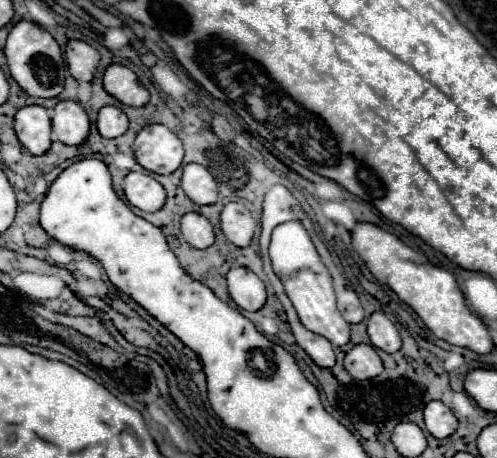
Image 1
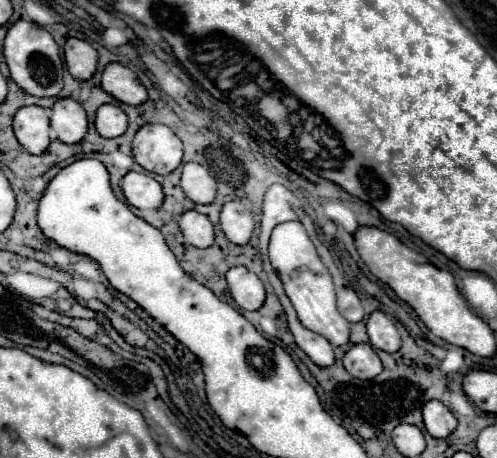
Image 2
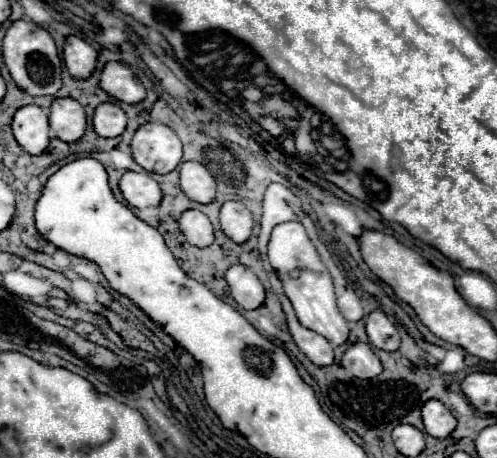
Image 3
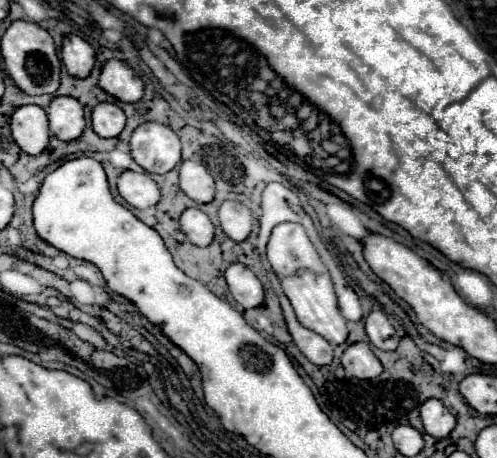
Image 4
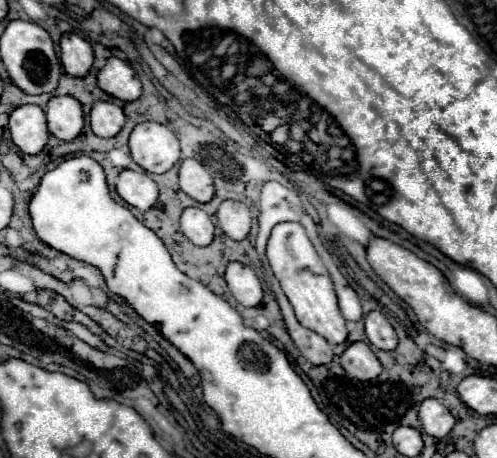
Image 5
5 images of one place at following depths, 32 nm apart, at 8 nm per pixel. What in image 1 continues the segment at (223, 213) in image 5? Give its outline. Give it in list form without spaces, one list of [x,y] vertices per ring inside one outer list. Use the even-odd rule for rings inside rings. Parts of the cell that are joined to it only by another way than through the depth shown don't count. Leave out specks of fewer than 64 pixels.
[[[228,202],[224,206],[224,210],[222,210],[220,226],[222,226],[224,236],[232,244],[244,248],[252,240],[252,234],[254,234],[254,228],[256,228],[256,220],[252,218],[250,210],[242,202]]]

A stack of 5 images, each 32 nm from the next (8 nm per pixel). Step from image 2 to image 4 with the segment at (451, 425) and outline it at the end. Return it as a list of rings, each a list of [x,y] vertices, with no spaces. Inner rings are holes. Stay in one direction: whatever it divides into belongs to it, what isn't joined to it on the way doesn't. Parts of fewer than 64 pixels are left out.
[[[426,400],[420,406],[420,418],[426,434],[434,438],[446,438],[456,426],[456,418],[448,412],[448,408],[440,400]]]

